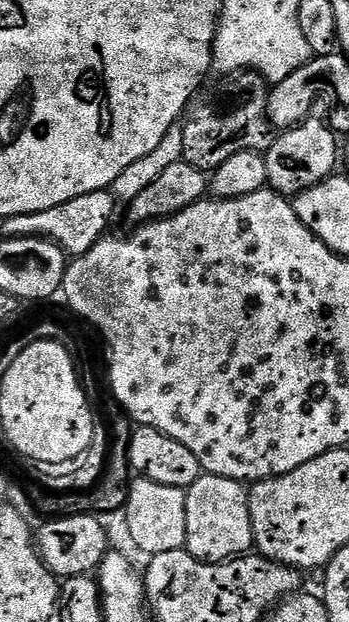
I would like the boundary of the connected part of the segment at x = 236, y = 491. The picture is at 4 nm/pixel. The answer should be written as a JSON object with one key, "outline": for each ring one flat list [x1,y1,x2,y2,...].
{"outline":[[203,475,186,490,186,549,198,561,221,563,254,549,250,498,243,482]]}

